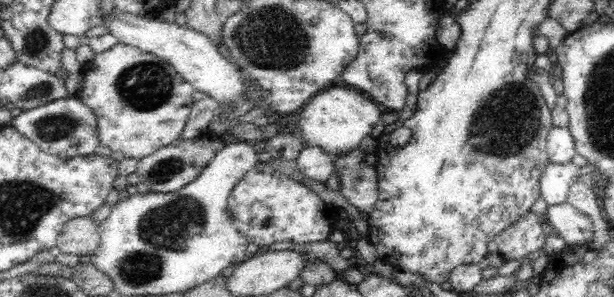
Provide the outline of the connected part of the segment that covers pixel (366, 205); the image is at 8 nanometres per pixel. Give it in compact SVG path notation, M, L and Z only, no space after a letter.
M361 149L345 152L335 157L334 171L339 173L339 183L343 185L345 199L360 212L373 211L377 203L378 175L377 169L363 161Z

